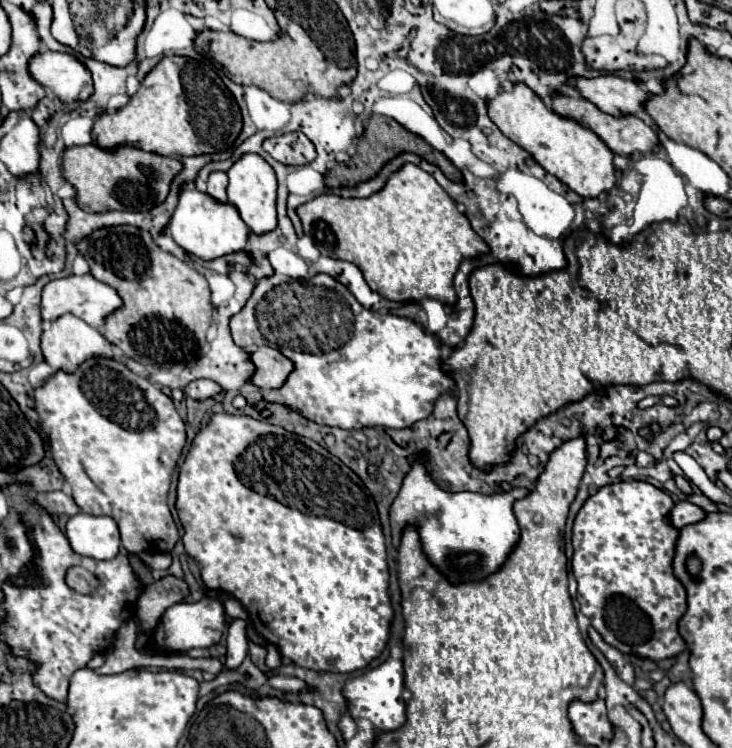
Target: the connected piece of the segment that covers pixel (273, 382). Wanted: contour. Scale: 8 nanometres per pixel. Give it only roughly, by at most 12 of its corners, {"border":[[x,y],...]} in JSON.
{"border":[[274,347],[252,353],[260,389],[278,389],[294,363]]}

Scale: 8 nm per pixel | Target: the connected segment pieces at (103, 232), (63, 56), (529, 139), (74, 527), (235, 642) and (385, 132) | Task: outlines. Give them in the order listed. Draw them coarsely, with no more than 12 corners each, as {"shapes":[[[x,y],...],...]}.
{"shapes":[[[148,231],[78,243],[124,305],[102,335],[144,367],[196,361],[210,285]],[[68,53],[36,55],[30,73],[64,103],[94,93],[88,69]],[[526,85],[488,115],[580,197],[616,187],[614,153]],[[78,513],[66,537],[76,553],[114,559],[120,533],[112,517]],[[232,619],[226,637],[226,667],[236,669],[248,653],[246,621]],[[372,115],[348,167],[326,175],[328,187],[376,177],[400,153],[416,153],[464,183],[440,151],[394,119]]]}

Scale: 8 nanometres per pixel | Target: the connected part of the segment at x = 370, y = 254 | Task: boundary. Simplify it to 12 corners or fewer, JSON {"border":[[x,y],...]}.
{"border":[[412,163],[368,199],[298,207],[322,255],[390,301],[454,305],[490,249]]}

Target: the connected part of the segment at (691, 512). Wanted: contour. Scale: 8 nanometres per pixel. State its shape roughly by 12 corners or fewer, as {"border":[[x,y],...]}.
{"border":[[678,501],[670,511],[676,529],[698,523],[706,511],[694,503]]}

